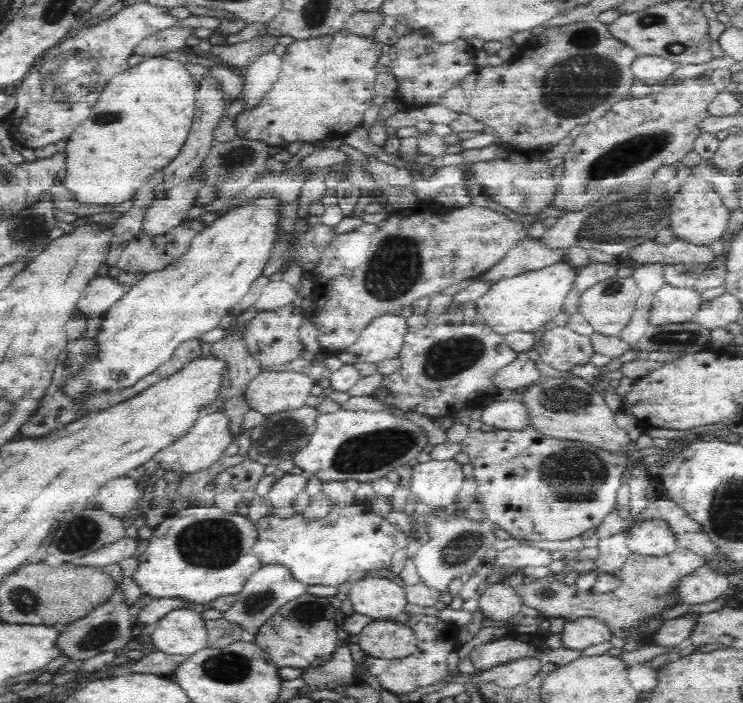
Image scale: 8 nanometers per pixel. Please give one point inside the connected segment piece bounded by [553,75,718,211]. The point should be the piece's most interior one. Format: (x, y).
(629, 143)

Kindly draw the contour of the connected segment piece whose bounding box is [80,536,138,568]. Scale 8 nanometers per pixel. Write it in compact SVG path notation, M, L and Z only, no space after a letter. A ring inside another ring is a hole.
M122 537L119 540L98 548L81 558L81 563L87 567L102 568L108 564L128 559L137 550L138 538Z

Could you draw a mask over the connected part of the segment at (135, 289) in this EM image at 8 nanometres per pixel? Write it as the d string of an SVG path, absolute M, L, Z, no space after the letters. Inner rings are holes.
M269 190L258 192L258 196L244 201L197 232L182 252L182 256L178 256L173 263L162 270L148 273L135 285L131 285L129 291L101 317L103 328L96 339L101 344L102 356L98 362L86 365L83 373L67 384L65 390L71 396L80 396L84 390L96 388L132 386L138 378L164 364L174 354L178 344L190 338L200 338L202 334L218 327L220 320L228 314L230 308L236 306L248 294L252 282L262 276L270 260L272 248L281 233L280 211L287 201L278 198ZM112 370L123 370L125 379L112 381L108 377Z

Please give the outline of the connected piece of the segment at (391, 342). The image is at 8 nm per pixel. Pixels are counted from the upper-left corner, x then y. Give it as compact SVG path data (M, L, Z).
M384 313L378 314L361 330L360 336L348 345L340 349L338 358L345 365L354 365L357 363L378 363L382 360L394 359L398 357L400 348L402 348L404 335L408 332L408 325L404 317L399 314Z

